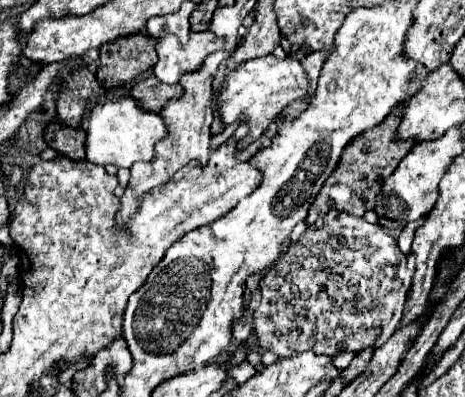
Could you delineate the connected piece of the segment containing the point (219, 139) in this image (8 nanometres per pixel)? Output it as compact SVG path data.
M241 118L237 120L237 122L233 122L233 124L229 124L227 128L225 128L225 132L223 134L219 134L219 136L215 136L213 140L211 140L211 148L217 148L217 146L221 146L223 142L227 142L231 136L233 136L233 132L237 130L237 126L241 124Z

